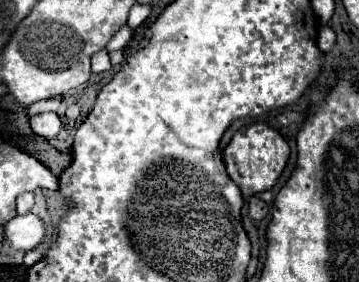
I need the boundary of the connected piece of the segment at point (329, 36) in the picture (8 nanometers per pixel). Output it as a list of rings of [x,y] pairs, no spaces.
[[[323,26],[323,28],[319,30],[319,38],[317,38],[319,48],[321,48],[323,52],[331,52],[333,46],[335,46],[335,42],[337,42],[335,32],[333,32],[329,26]]]

